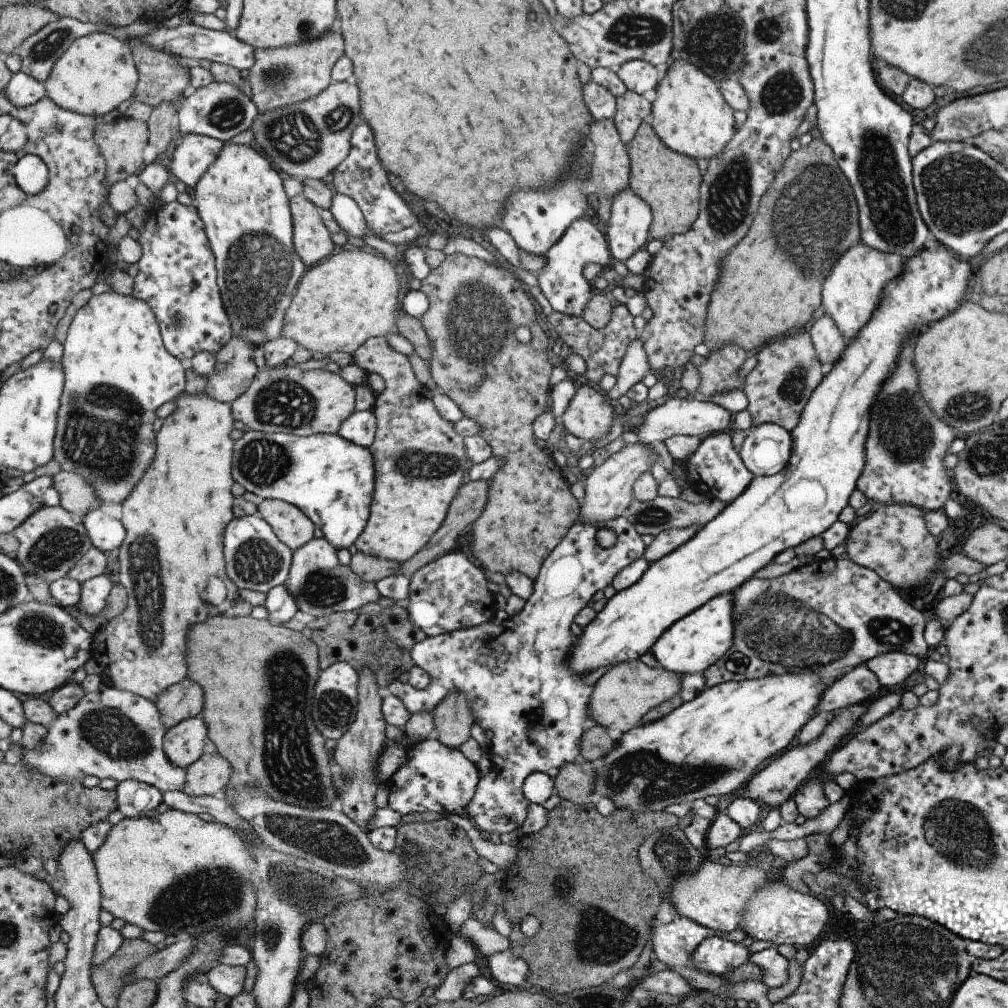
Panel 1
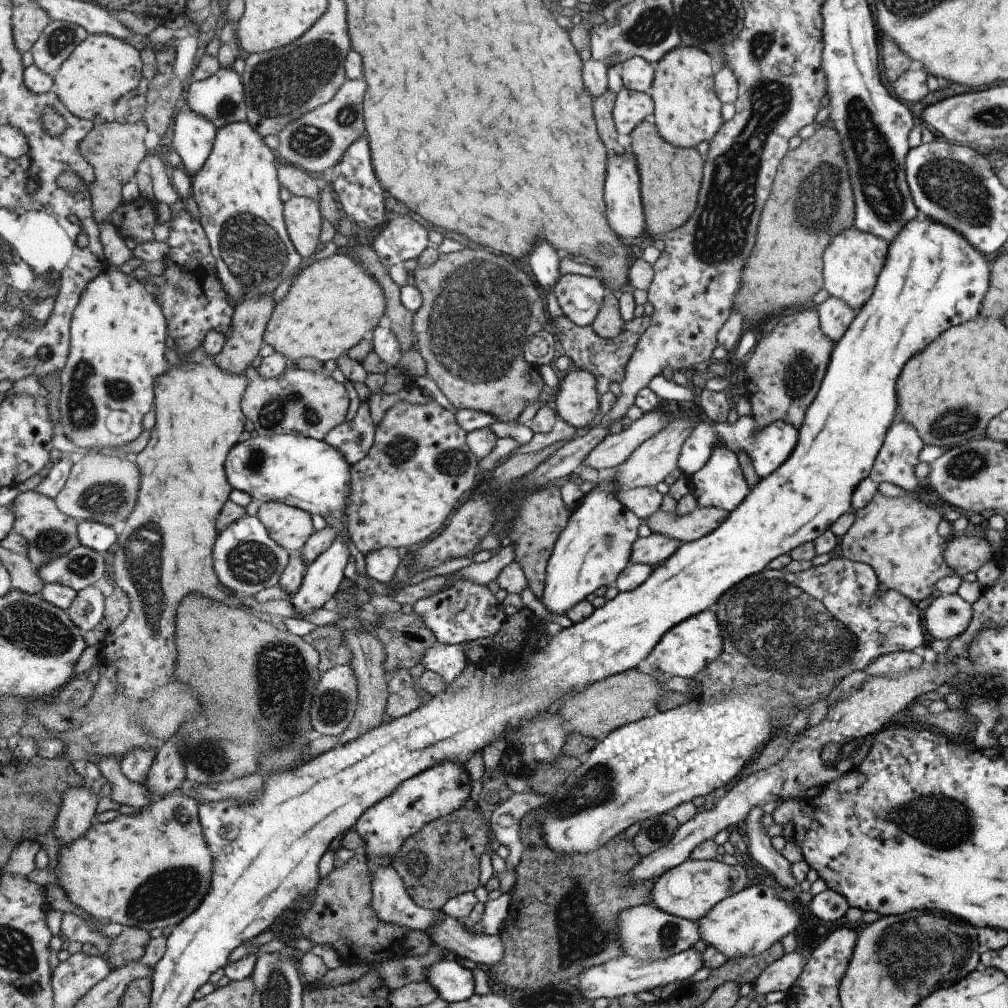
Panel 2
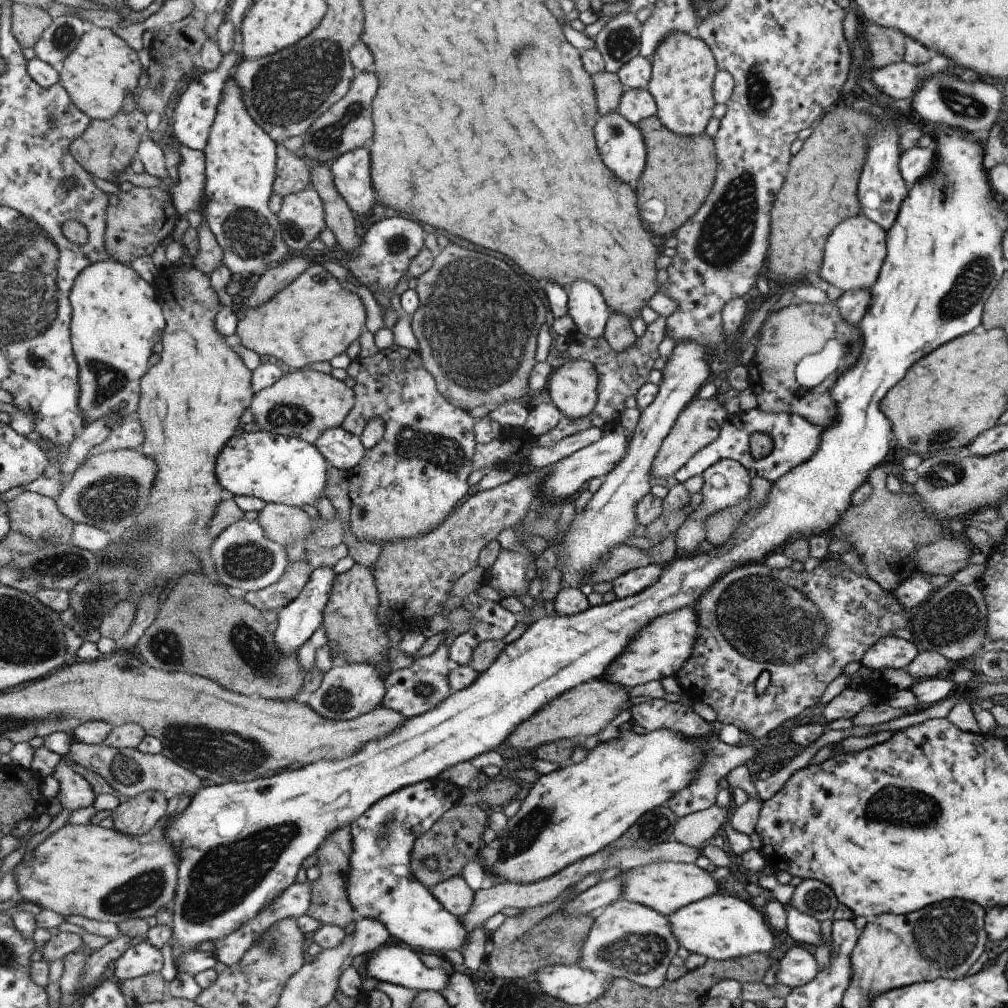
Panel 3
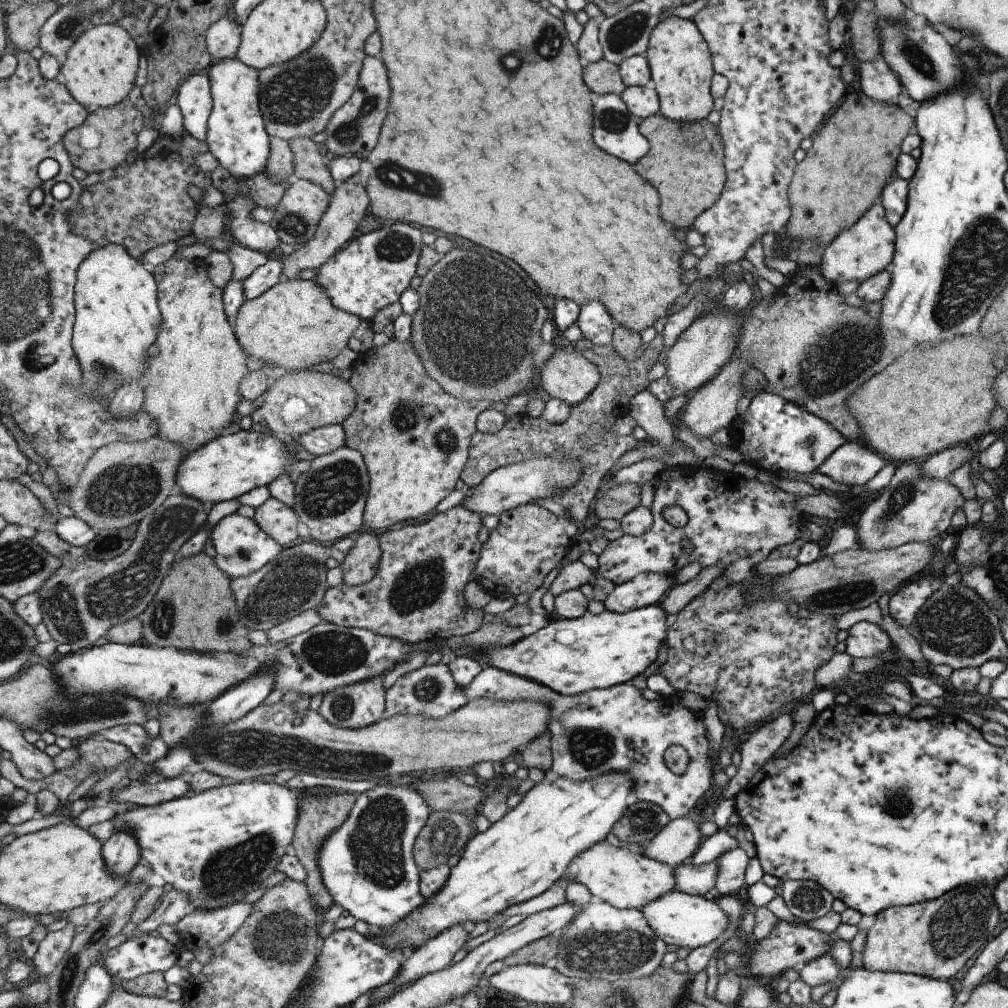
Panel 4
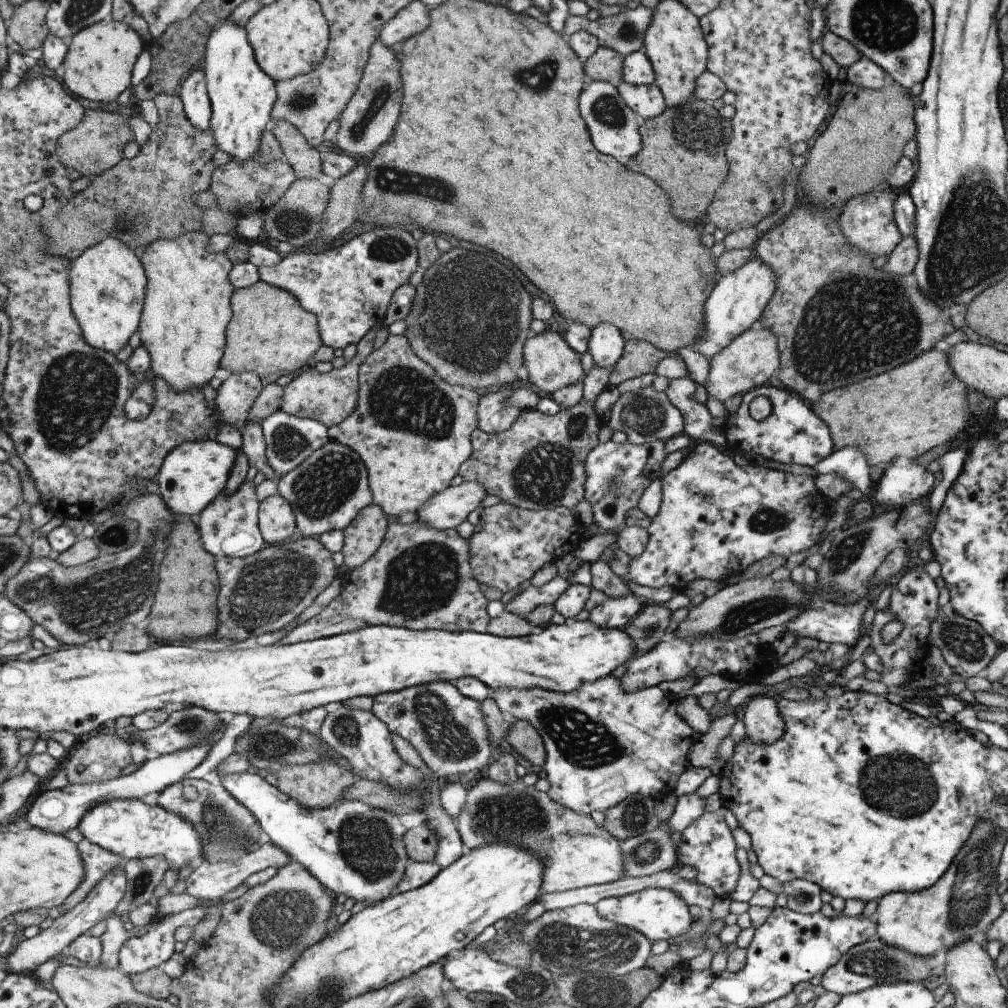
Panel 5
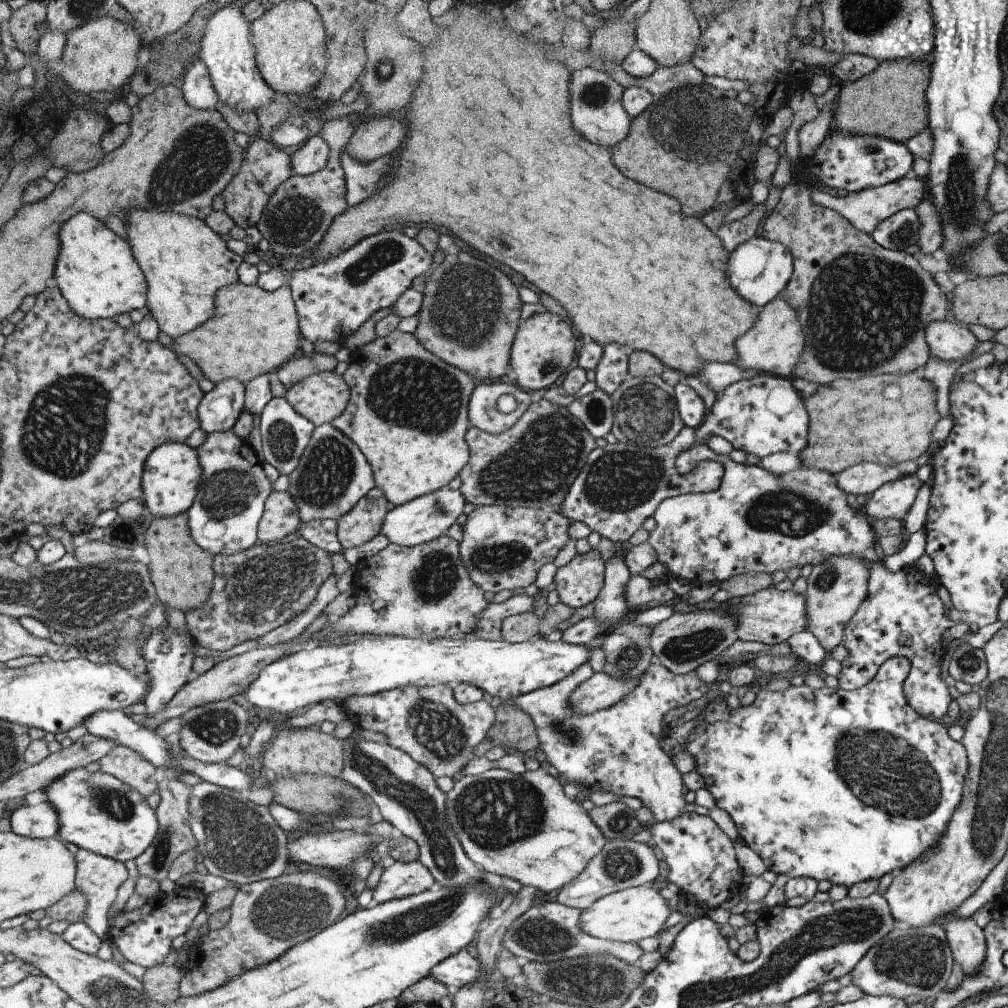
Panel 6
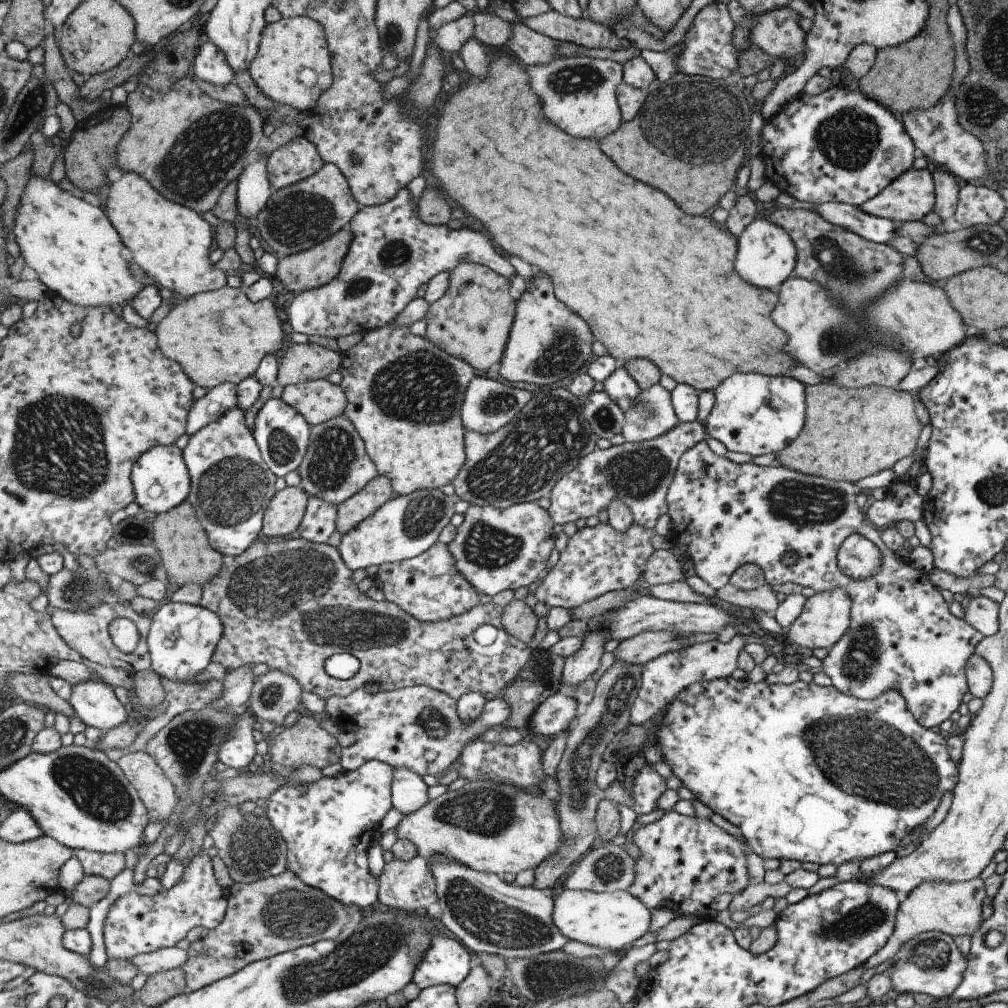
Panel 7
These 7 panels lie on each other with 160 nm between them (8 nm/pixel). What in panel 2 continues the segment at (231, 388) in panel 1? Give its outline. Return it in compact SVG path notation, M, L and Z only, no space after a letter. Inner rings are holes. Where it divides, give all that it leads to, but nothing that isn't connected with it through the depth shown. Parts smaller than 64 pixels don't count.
M267 293L256 299L247 299L235 304L232 322L233 334L227 339L224 349L216 356L215 363L232 373L245 373L251 367L251 362L257 358L264 345L264 332L271 320L276 306L273 293Z

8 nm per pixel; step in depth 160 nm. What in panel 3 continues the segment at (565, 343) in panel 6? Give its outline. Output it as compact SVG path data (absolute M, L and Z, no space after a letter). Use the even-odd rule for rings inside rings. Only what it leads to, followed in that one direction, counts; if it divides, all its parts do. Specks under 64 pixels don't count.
M562 357L548 376L545 392L569 420L581 420L596 403L597 373L593 363Z

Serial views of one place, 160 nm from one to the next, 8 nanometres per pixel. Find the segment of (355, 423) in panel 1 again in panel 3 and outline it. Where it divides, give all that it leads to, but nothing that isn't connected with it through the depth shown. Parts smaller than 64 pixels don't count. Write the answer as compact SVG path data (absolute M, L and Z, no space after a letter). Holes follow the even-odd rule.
M341 427L326 430L314 445L324 454L329 465L350 473L361 464L367 454L361 437Z

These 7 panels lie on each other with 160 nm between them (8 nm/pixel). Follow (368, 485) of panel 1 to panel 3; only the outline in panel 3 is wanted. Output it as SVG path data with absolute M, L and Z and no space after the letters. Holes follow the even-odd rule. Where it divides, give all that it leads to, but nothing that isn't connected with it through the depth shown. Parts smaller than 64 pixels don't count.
M269 431L243 432L233 437L217 462L218 479L227 496L255 496L265 503L292 507L316 506L324 493L329 464L313 443ZM333 567L313 569L310 581L305 585L304 591L298 596L297 600L278 614L278 624L274 634L277 644L280 646L280 651L284 655L301 650L313 638L313 632L321 626L323 612L328 607L327 602L330 601L335 576Z

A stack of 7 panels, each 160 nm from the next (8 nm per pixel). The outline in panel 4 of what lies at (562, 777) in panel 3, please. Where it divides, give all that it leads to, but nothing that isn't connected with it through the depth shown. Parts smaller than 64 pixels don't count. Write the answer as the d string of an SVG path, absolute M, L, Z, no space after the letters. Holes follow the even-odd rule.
M607 772L581 782L557 778L555 782L541 780L535 783L523 794L515 808L507 811L485 832L474 835L465 848L461 861L453 868L452 876L449 876L447 884L441 888L439 894L427 899L417 912L413 912L413 916L401 920L399 926L378 928L377 934L371 934L369 940L389 950L403 950L410 954L451 926L469 924L469 927L472 927L480 922L487 922L497 914L505 912L507 908L537 897L562 878L573 858L591 848L593 844L605 840L613 824L621 820L621 816L627 812L634 800L632 795L631 780L627 772Z

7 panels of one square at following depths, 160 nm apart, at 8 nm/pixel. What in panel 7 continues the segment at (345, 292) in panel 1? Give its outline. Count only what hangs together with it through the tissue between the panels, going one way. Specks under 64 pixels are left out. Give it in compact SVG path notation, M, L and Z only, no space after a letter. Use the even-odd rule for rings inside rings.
M229 285L177 303L155 332L160 349L183 367L196 386L209 390L225 383L238 385L256 374L266 354L282 352L289 343L271 300L253 302L243 288Z

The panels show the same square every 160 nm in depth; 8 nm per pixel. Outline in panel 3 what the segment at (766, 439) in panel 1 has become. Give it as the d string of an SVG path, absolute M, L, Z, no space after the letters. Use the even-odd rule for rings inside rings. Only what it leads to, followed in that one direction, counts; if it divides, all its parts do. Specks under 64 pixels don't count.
M751 409L748 412L739 411L737 414L726 415L720 426L717 438L698 450L681 468L675 471L675 480L682 483L687 478L702 474L702 472L719 459L733 459L744 466L752 475L760 476L775 482L779 476L789 472L791 468L799 466L801 462L809 460L809 456L817 450L822 426L811 424L796 414L772 413ZM753 432L763 432L772 440L772 450L766 457L754 459L749 453L749 436Z

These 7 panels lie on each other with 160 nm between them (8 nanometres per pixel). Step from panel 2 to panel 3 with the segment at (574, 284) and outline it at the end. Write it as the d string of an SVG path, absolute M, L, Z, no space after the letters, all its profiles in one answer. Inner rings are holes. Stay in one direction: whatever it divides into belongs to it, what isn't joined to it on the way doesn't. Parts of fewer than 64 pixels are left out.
M577 282L567 291L569 318L577 327L577 332L589 339L600 339L610 311L597 288L587 282Z

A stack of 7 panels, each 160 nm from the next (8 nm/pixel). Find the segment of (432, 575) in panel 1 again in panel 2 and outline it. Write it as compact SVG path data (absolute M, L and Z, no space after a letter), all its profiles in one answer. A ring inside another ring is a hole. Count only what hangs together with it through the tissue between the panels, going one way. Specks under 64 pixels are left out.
M451 574L447 586L432 596L419 599L413 610L419 613L426 625L436 634L439 642L459 644L459 642L477 640L486 636L495 636L507 620L503 604L497 600L487 585L480 585L467 579L453 581Z

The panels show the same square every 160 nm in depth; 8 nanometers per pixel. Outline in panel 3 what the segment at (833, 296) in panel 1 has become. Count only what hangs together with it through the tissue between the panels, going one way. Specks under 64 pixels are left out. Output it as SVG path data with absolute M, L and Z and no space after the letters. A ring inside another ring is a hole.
M863 213L843 219L824 242L822 261L817 276L843 290L867 289L877 280L886 255L886 232Z

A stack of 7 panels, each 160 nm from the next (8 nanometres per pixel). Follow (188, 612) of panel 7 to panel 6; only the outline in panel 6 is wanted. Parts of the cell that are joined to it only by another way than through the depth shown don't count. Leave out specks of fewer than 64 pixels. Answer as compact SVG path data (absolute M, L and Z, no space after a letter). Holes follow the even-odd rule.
M165 623L162 629L156 630L147 637L142 652L150 675L150 691L144 702L147 708L144 714L145 719L164 711L183 686L193 680L196 645L199 644L192 636L187 624L186 627L174 628Z

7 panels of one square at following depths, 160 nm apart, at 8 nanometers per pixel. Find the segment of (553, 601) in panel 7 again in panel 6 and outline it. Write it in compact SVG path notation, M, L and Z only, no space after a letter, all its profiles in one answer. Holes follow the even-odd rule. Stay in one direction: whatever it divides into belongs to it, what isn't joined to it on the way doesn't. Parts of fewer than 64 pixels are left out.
M591 547L582 554L575 553L574 557L567 564L557 567L552 578L558 602L574 609L592 602L597 596L603 581L604 562L600 559L599 551L595 547Z

